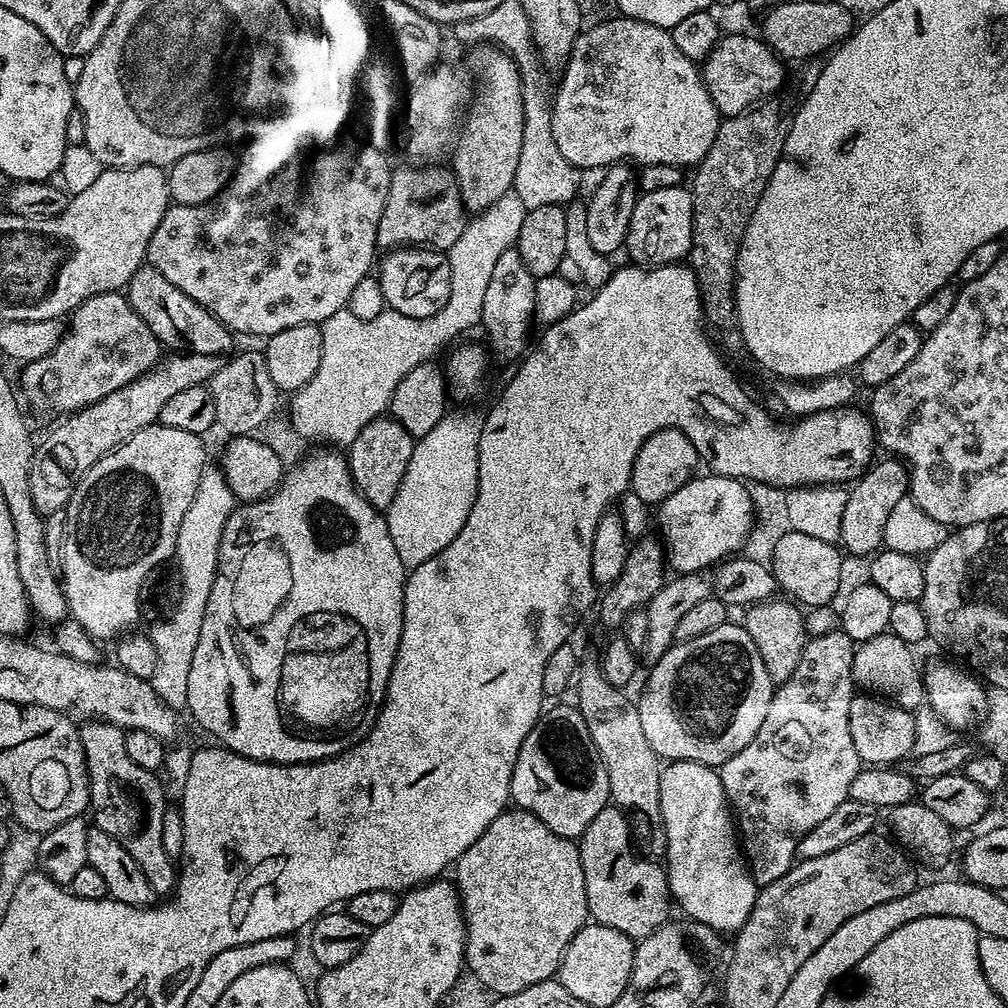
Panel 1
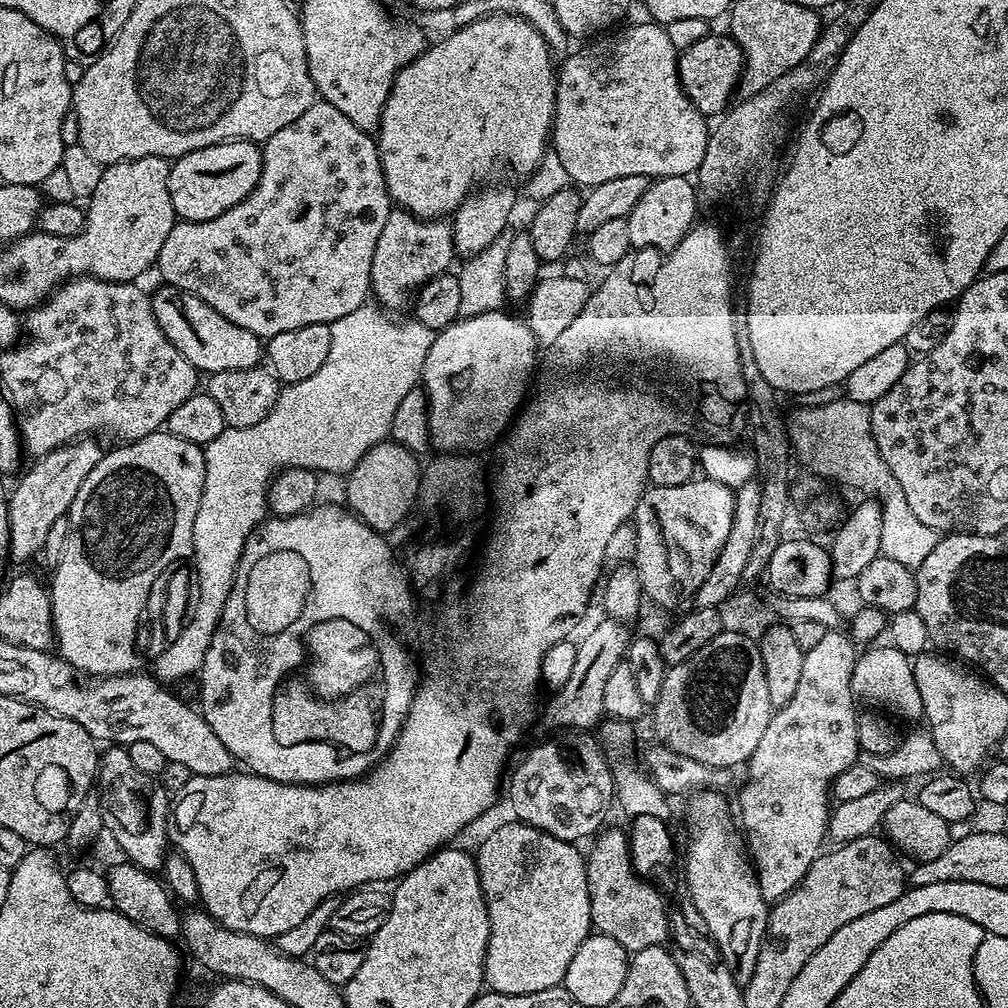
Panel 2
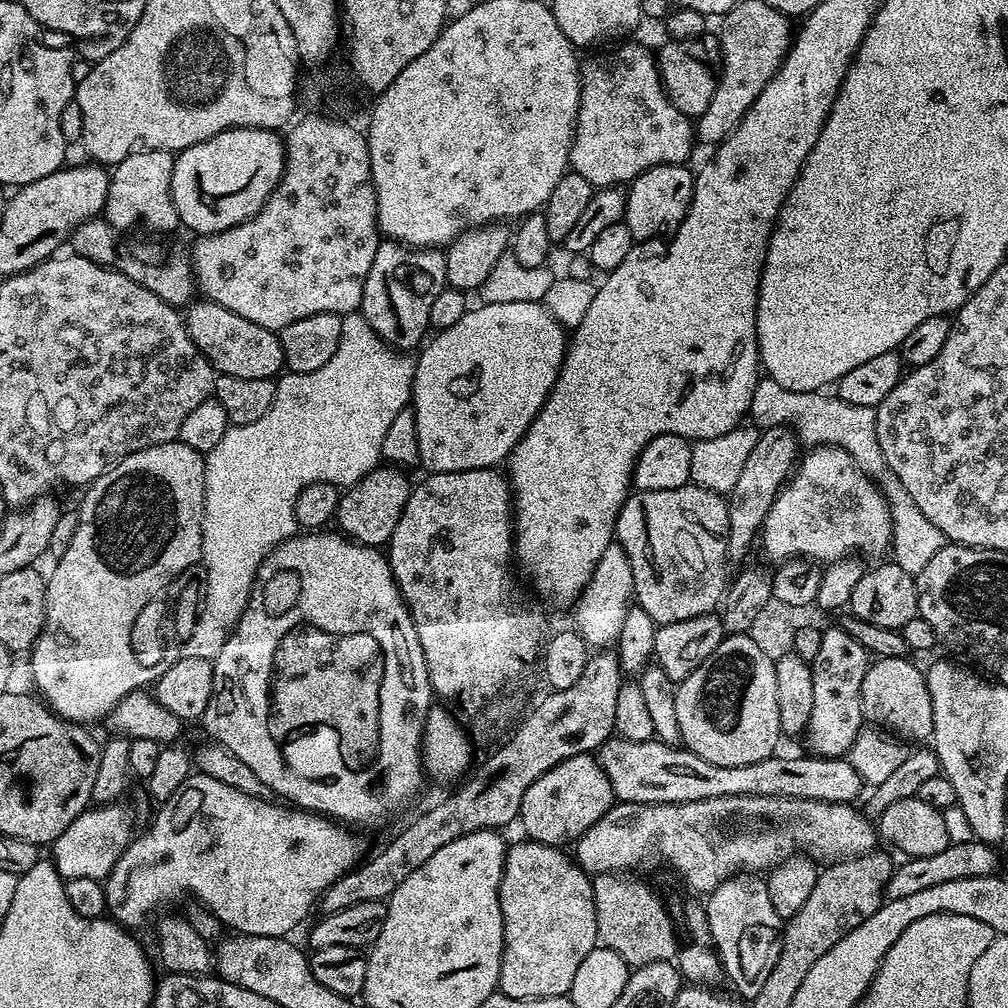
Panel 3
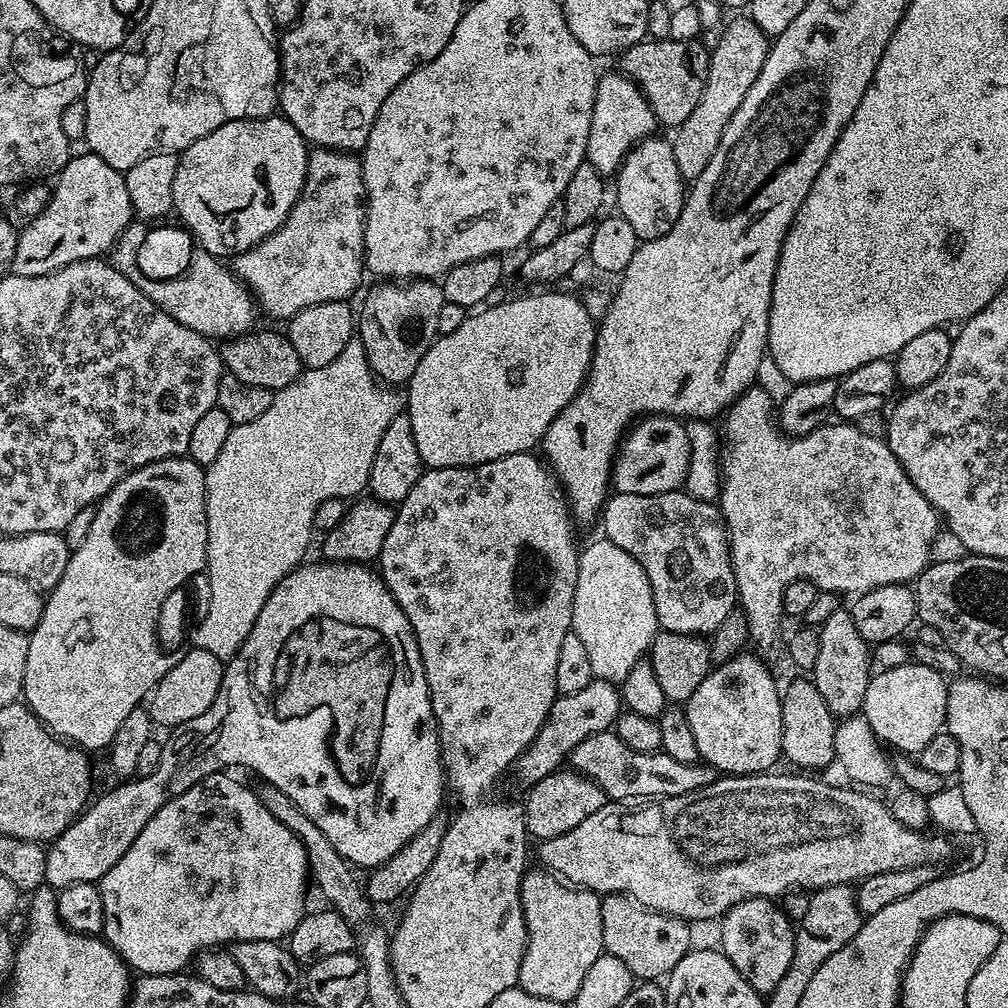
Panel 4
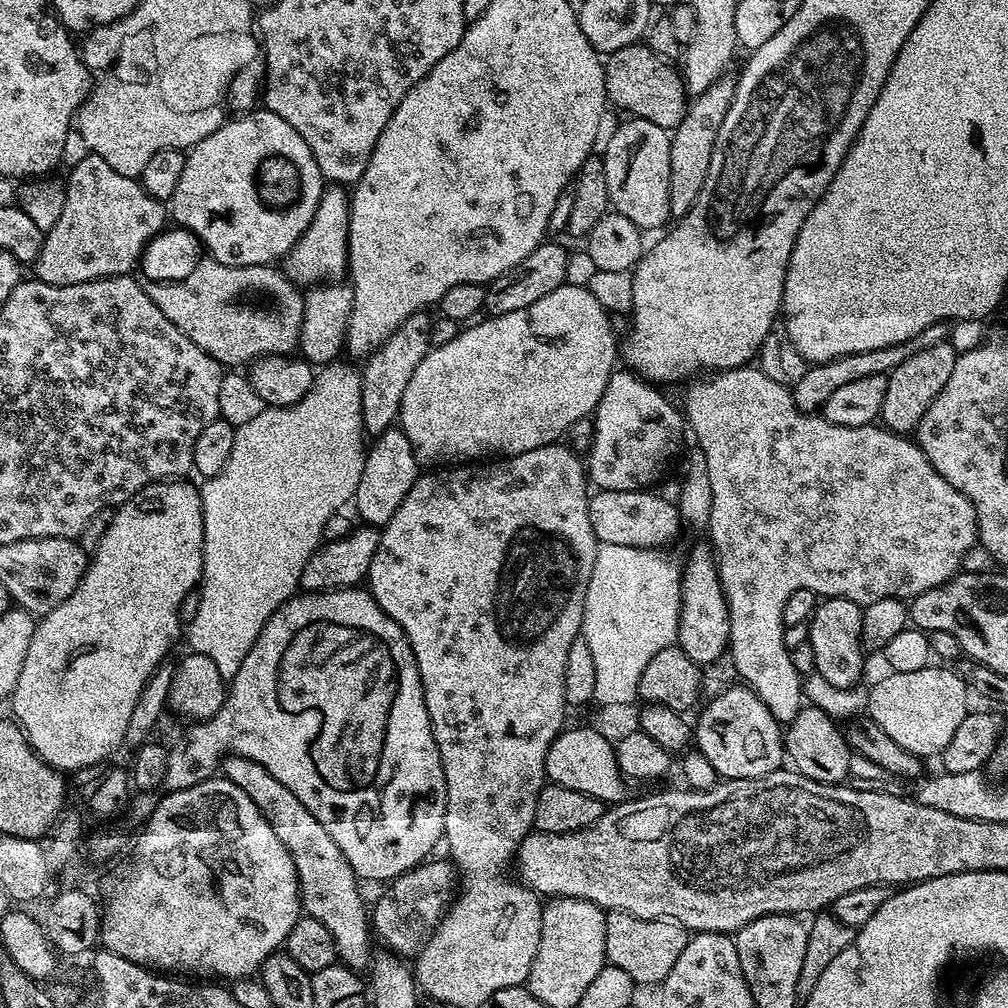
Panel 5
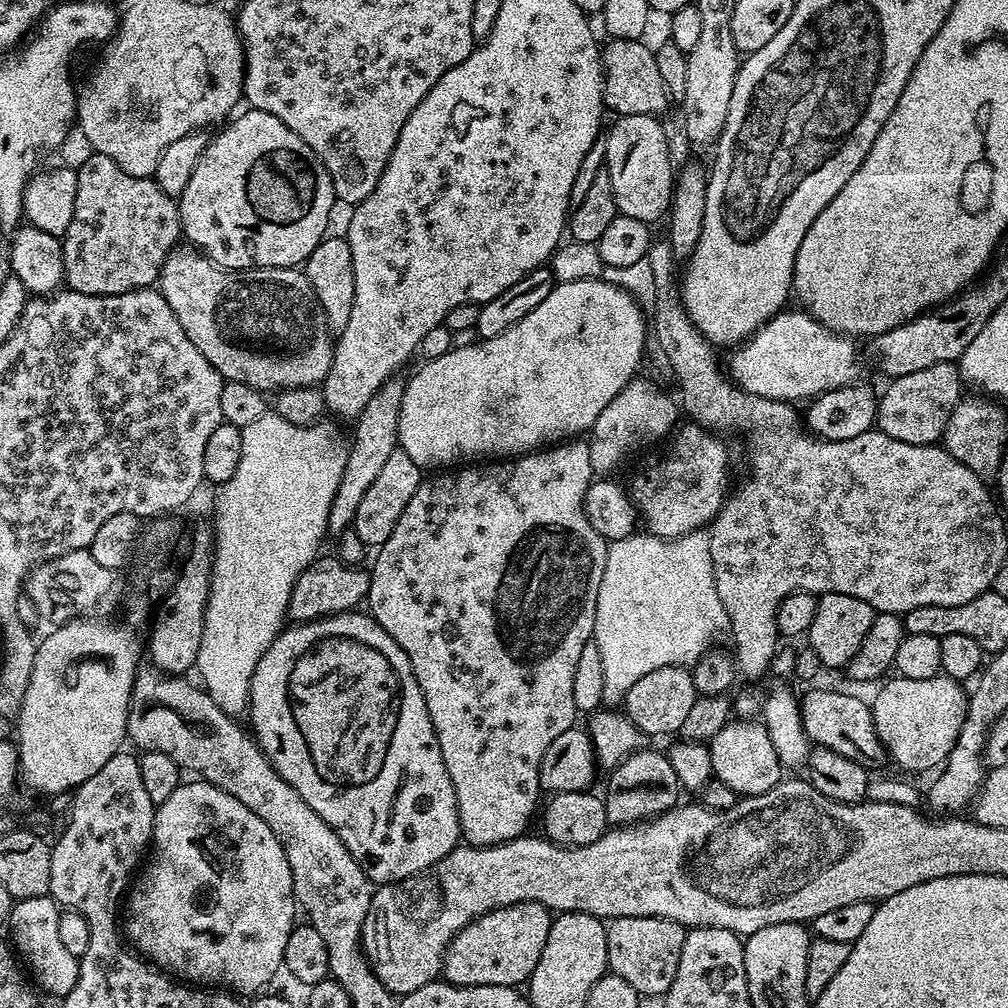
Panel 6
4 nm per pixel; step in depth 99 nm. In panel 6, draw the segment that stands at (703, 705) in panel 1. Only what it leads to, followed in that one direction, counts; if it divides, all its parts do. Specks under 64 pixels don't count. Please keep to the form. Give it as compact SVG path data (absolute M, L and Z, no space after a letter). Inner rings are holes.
M736 718L722 726L718 730L718 734L714 734L714 738L708 744L708 753L712 759L713 777L736 792L737 797L766 794L766 790L773 788L782 779L782 765L778 754L774 754L774 742L770 742L770 734L764 728L763 723L757 722L755 719Z

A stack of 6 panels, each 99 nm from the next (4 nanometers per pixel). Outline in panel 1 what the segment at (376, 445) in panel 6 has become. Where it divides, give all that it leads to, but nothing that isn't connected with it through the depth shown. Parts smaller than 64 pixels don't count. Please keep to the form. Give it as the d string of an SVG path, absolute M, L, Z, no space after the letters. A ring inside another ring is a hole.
M440 166L397 167L392 174L390 194L386 194L386 206L378 222L376 247L380 250L419 246L447 250L458 242L466 223L464 203L459 194L440 196L450 188L450 176Z

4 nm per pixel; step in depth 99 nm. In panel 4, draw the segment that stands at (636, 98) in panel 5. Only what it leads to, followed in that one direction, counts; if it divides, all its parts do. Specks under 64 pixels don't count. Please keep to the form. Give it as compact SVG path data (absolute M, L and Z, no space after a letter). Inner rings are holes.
M645 38L619 53L619 71L629 76L640 87L646 102L650 102L650 110L654 110L657 125L674 130L698 106L698 98L702 98L702 90L708 77L707 47L694 40L653 40Z

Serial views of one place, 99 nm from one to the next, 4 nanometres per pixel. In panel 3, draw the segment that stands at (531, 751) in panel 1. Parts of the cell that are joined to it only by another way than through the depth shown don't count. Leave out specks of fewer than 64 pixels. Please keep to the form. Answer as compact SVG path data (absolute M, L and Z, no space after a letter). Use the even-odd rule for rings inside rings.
M592 754L574 756L546 770L546 774L542 774L542 778L538 778L534 786L526 790L522 797L518 824L524 827L523 835L527 839L568 846L586 834L586 830L590 830L590 826L594 826L602 814L611 810L613 803L610 778L606 778L599 759Z

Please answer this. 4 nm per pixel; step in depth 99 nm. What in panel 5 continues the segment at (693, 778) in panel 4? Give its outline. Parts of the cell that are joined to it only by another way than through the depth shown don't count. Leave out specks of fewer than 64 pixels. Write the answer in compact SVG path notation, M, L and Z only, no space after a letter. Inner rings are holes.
M568 726L561 730L546 754L544 775L551 783L566 786L566 790L578 790L578 794L586 794L590 798L598 798L606 806L621 803L630 796L629 785L620 775L613 741L608 741L596 728Z

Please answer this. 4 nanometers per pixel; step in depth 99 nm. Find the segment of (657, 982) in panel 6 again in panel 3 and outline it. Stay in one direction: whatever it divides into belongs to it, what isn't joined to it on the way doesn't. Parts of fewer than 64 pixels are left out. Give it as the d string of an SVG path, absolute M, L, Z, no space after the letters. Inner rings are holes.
M600 874L592 881L594 906L596 907L596 939L614 954L618 954L629 966L639 966L650 962L672 962L677 959L677 925L668 914L665 901L655 896L644 884L628 874Z

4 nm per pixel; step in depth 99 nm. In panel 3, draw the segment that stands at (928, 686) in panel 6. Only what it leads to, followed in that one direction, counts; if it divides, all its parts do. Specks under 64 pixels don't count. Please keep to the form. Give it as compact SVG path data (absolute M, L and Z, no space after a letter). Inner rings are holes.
M879 657L869 663L866 678L862 678L860 702L865 717L872 720L881 729L903 738L905 741L927 741L932 734L934 722L931 710L930 690L927 689L927 678L919 668L911 664L911 659L905 657ZM884 727L884 728L883 728ZM892 731L892 732L891 732ZM900 735L900 736L899 736ZM905 736L905 737L904 737Z

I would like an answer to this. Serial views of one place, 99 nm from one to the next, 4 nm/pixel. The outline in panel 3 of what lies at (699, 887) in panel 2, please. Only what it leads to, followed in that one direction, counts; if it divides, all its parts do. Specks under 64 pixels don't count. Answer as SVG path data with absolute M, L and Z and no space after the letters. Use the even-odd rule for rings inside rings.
M737 874L722 881L707 900L708 928L712 931L710 940L723 965L723 975L728 980L732 979L732 984L736 987L735 995L750 1002L758 994L758 990L762 990L766 978L770 978L770 970L774 970L784 945L782 921L778 910L774 910L774 905L770 903L767 883L756 874Z

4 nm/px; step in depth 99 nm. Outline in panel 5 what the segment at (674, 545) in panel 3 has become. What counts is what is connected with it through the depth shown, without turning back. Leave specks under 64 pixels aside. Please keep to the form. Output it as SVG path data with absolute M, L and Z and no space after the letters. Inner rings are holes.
M599 490L591 493L588 501L590 526L600 544L634 546L645 550L660 550L680 532L682 512L675 503L655 496L655 491ZM704 546L704 548L696 548L692 552L692 557L688 560L688 568L686 564L686 571L682 576L682 587L680 589L680 629L678 630L678 634L676 635L676 639L678 641L678 647L684 651L695 664L701 666L707 666L709 664L713 664L716 659L720 656L725 655L728 652L728 639L730 638L730 614L728 613L728 603L726 602L726 598L724 597L724 591L722 590L722 586L720 585L720 575L716 573L716 562L712 555L711 547Z

